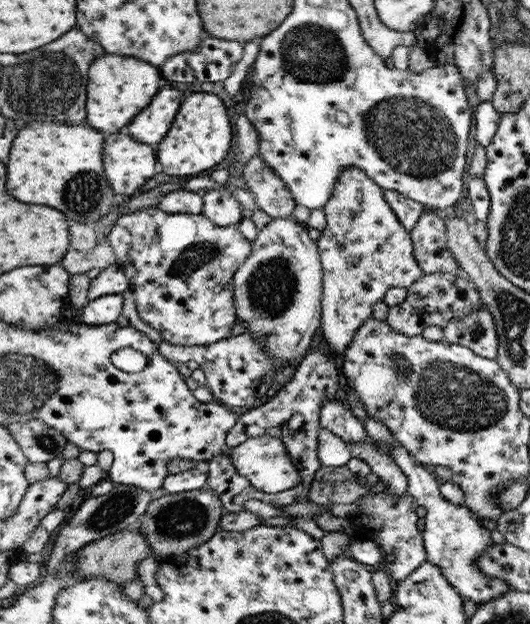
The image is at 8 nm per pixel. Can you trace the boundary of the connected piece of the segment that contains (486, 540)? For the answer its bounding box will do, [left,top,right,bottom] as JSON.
[363,415,512,605]

